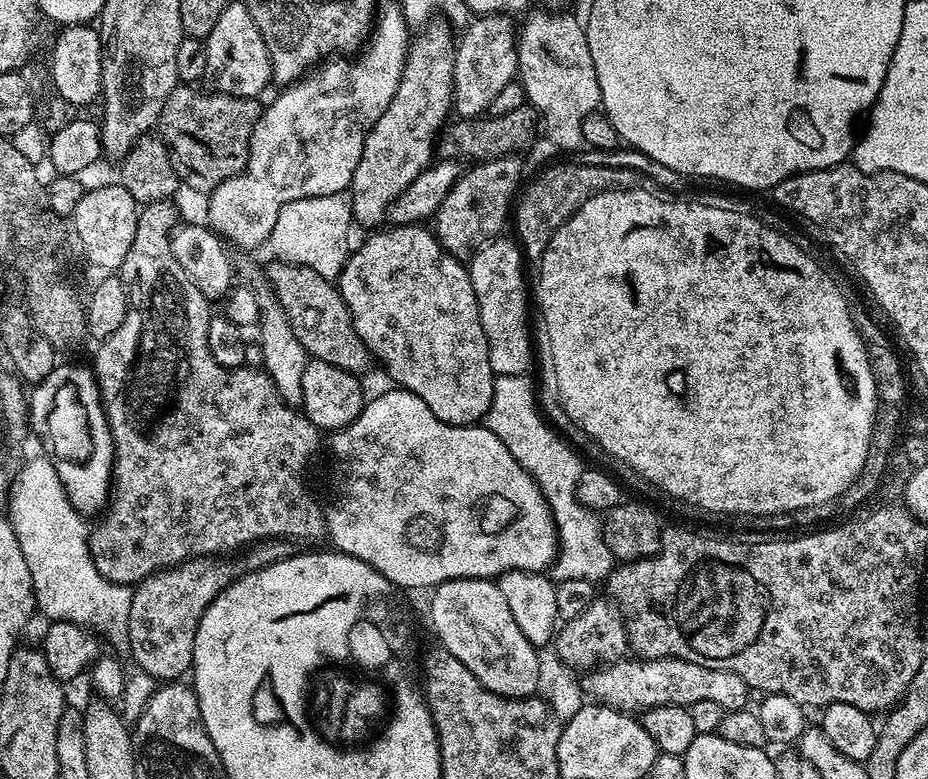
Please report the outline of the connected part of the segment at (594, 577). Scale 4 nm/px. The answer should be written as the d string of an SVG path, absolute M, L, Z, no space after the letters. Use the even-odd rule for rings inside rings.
M528 374L496 376L486 426L532 476L532 481L540 487L544 501L549 504L558 541L558 551L550 567L551 575L556 580L586 578L593 582L607 581L614 567L614 557L610 546L606 546L604 541L601 517L578 502L576 487L582 465L575 450L540 417L530 377Z

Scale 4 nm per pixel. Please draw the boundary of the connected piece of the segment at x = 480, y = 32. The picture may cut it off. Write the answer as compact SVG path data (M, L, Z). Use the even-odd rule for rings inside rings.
M480 14L473 20L463 29L464 37L461 40L459 37L455 45L452 107L460 118L476 118L487 113L494 94L498 94L502 86L513 83L520 67L516 57L518 28L512 25L513 19L506 14Z

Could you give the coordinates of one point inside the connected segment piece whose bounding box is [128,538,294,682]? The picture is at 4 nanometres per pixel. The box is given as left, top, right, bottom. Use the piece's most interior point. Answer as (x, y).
(166, 608)

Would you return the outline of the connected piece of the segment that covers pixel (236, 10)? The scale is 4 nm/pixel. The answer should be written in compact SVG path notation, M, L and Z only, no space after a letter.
M230 2L214 30L206 37L206 74L203 83L209 92L221 92L227 96L259 97L260 91L272 80L270 54L266 50L266 42L262 42L262 34L258 34L258 26L254 26L254 18L250 18L250 10L242 2Z

